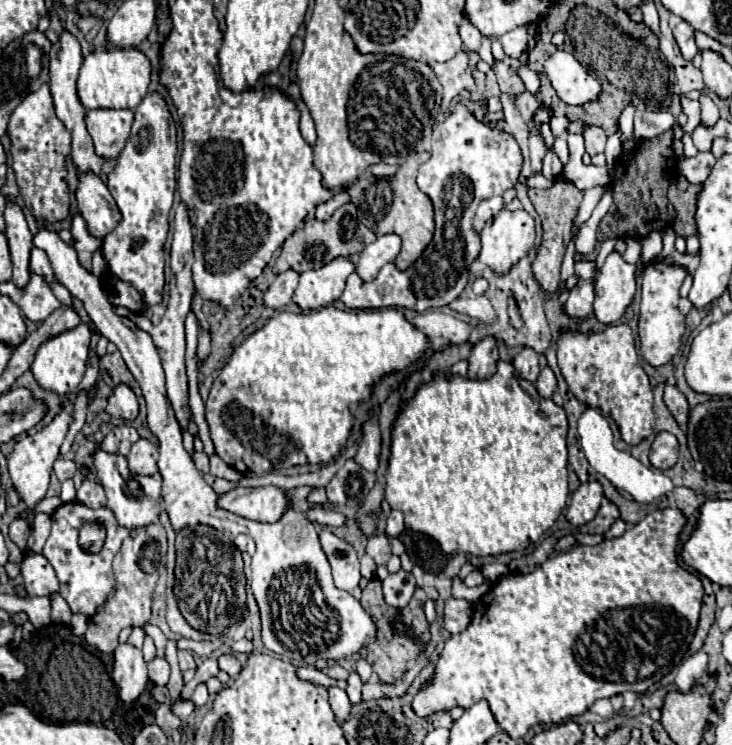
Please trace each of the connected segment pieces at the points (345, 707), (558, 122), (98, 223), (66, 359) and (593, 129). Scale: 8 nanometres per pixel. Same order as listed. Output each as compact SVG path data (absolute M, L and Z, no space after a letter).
M329 688L329 704L331 704L331 710L335 714L335 720L339 724L343 724L343 722L349 720L351 702L349 702L345 690L341 690L341 688Z
M553 116L549 122L554 137L564 135L567 132L570 121L565 117Z
M93 172L79 174L79 188L75 196L79 212L85 218L91 236L103 240L111 230L117 228L121 212L99 176L95 176Z
M79 324L71 330L65 330L57 336L51 336L47 338L35 352L35 360L31 364L31 372L35 376L35 380L43 386L43 388L49 388L57 394L69 394L73 392L83 374L85 374L85 364L87 364L87 352L89 352L89 338L91 338L91 332L89 332L89 326L87 324Z
M587 126L585 132L583 132L583 136L585 136L585 148L587 148L589 156L603 152L605 140L607 140L603 128L599 128L599 126Z

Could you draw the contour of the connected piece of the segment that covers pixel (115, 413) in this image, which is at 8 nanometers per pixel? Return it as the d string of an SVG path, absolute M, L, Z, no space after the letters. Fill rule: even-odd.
M119 384L113 388L107 398L107 414L113 418L135 420L139 414L139 404L135 392L127 384Z

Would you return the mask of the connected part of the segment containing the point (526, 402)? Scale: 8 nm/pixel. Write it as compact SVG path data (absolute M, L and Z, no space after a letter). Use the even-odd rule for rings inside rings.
M501 360L495 376L481 382L463 376L435 376L417 390L395 420L385 500L393 510L403 512L411 530L437 540L445 554L521 552L539 542L565 508L568 428L565 410L553 400L541 398L531 382L516 375L511 362Z

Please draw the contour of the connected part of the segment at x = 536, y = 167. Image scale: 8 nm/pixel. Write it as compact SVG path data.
M535 128L535 132L531 132L529 136L529 150L531 150L531 168L533 174L541 174L541 160L547 152L547 144L541 140L539 128Z

